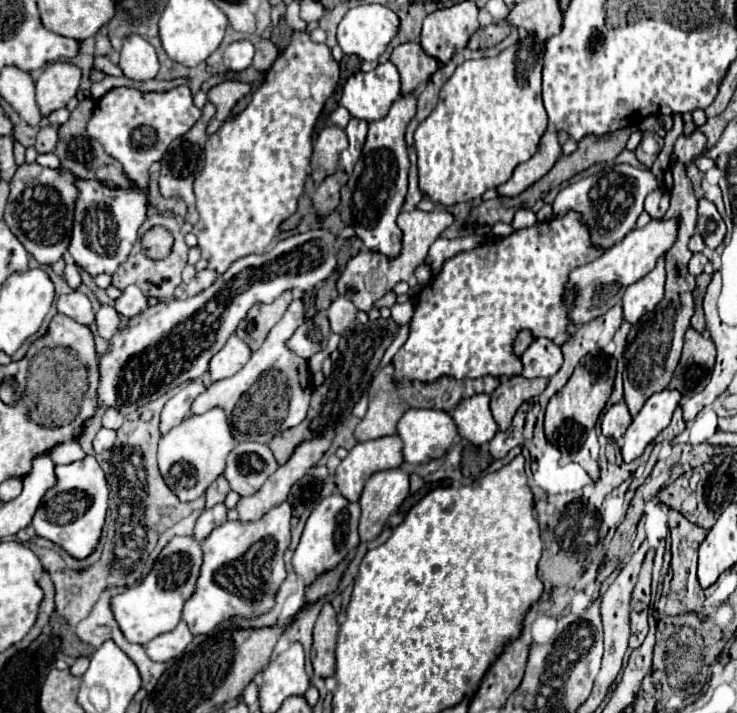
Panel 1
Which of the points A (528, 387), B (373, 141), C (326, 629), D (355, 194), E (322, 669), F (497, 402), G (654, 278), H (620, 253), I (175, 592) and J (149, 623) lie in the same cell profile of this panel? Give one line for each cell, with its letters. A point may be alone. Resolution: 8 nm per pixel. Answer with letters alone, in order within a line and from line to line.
A F
B D
C E
G
H
I J

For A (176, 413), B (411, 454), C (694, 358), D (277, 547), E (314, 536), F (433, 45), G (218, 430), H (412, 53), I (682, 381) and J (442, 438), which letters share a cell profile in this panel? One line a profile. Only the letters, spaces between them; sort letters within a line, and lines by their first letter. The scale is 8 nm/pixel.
A
B J
C I
D
E
F
G
H

